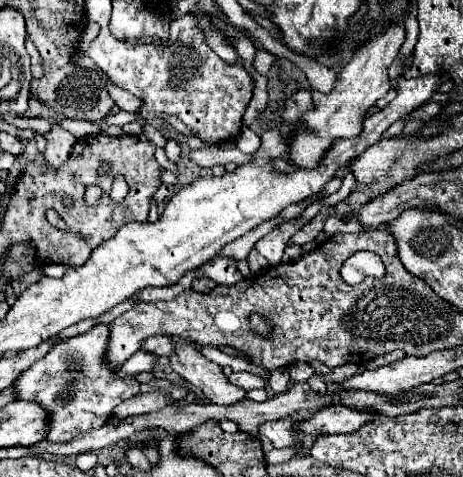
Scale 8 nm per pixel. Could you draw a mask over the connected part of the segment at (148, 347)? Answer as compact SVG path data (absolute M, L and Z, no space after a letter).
M151 336L141 344L141 350L151 352L155 356L169 356L173 352L175 344L171 342L169 336Z

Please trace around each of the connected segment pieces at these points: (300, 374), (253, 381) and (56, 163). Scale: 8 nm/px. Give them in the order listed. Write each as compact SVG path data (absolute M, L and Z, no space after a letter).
M295 362L288 368L291 378L295 382L307 381L314 373L314 369L310 364L305 362Z
M233 372L229 376L229 382L243 388L243 390L253 390L253 388L265 388L265 380L251 374L251 372Z
M53 124L51 132L45 138L47 138L47 150L43 152L43 158L51 170L57 170L67 162L75 138L63 128L59 128L59 124Z

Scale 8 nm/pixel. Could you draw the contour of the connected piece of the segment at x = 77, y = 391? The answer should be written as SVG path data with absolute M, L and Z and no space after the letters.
M97 324L85 334L65 338L43 360L37 360L35 366L31 366L27 372L23 372L23 376L19 376L19 380L15 380L17 400L31 400L47 406L47 440L67 442L79 434L101 428L115 406L139 394L139 382L135 382L133 376L117 378L115 372L105 364L107 340L109 324Z

